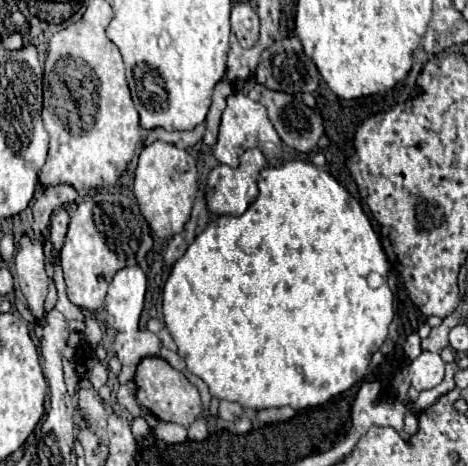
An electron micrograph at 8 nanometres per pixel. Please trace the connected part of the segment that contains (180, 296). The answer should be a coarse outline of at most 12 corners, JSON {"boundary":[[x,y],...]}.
{"boundary":[[312,162],[172,266],[188,372],[310,408],[388,336],[390,264]]}

